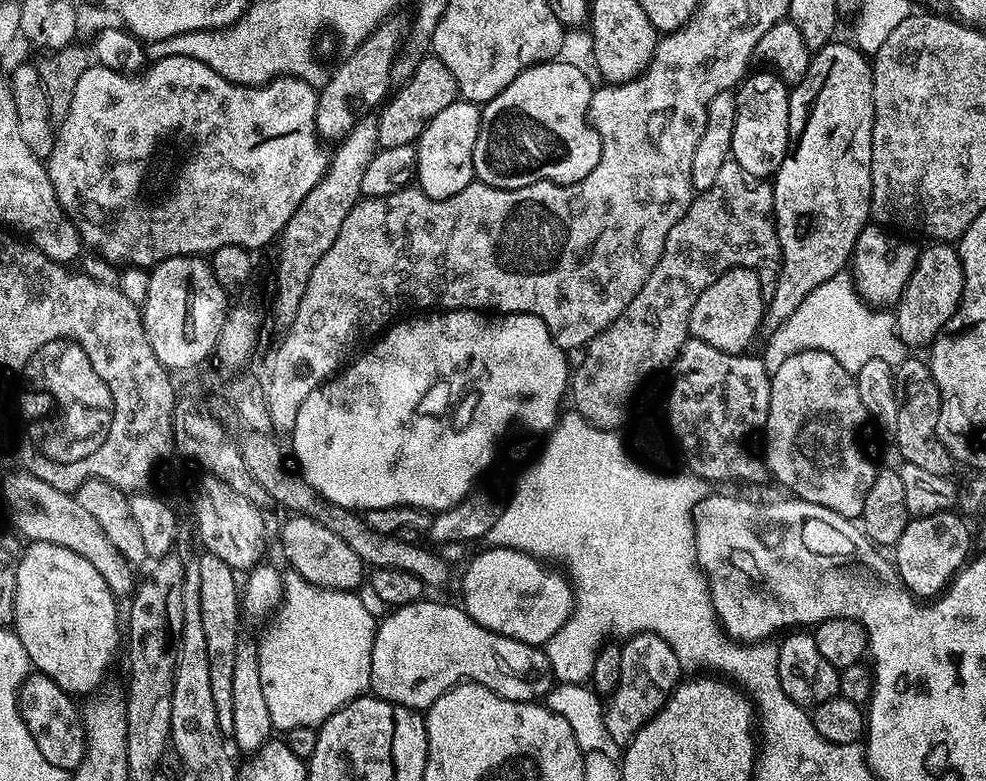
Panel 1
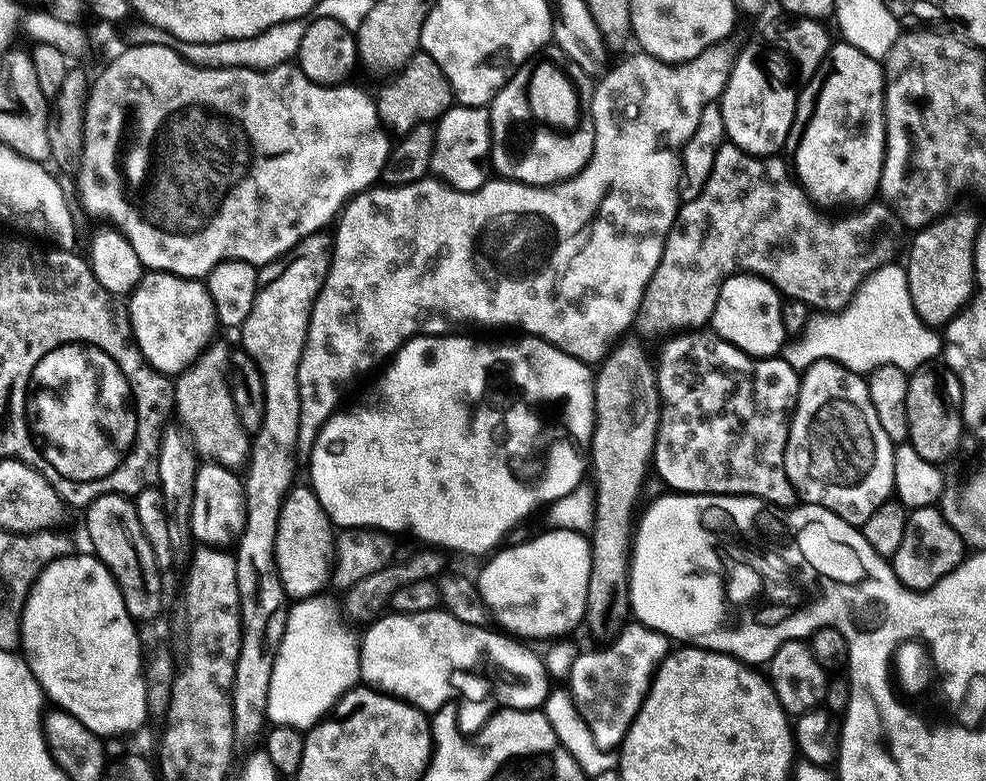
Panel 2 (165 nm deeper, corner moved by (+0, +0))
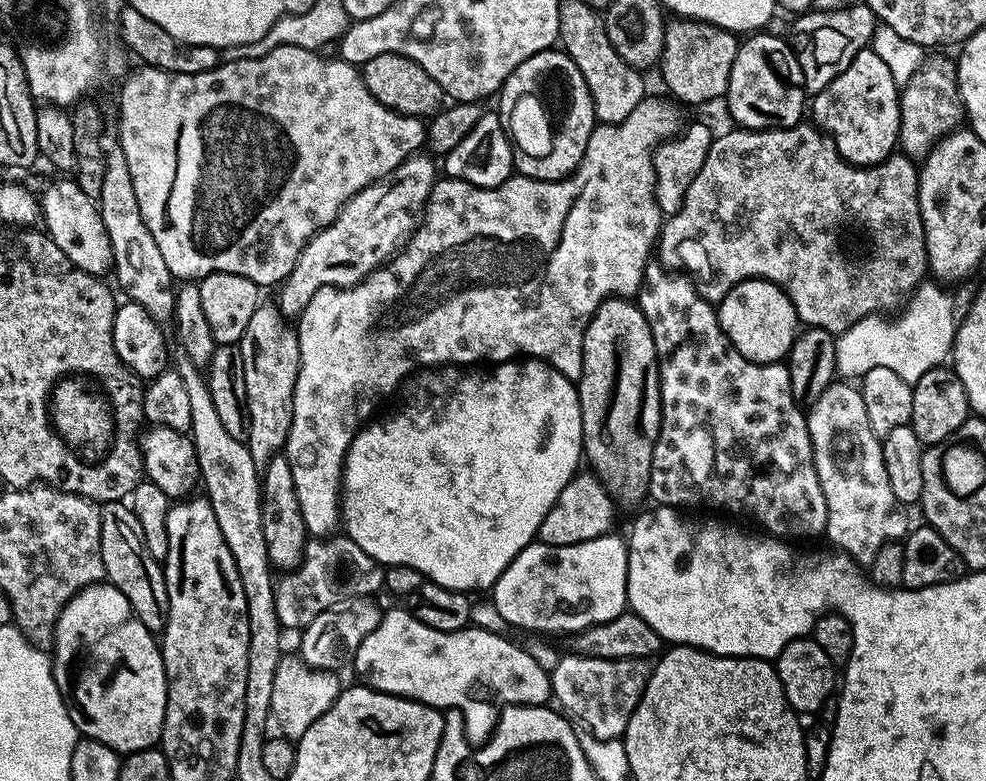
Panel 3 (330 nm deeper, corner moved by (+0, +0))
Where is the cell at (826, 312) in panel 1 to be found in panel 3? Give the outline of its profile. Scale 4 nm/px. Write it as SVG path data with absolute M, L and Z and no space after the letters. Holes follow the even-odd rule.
M925 278L912 289L910 299L895 313L897 316L893 320L887 320L884 314L873 314L839 333L835 337L834 358L837 370L844 375L841 377L863 378L870 370L886 366L886 370L894 370L902 382L913 385L926 374L926 370L941 367L952 355L958 312L956 316L951 298L939 287L943 288Z

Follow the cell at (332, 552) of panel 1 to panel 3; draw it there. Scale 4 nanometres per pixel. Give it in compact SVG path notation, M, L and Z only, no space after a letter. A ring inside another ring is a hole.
M278 454L269 464L263 465L260 509L262 510L262 530L266 534L268 560L273 569L299 568L304 560L304 545L308 543L310 537L307 526L302 522L302 510L298 506L298 494L294 490L294 474L290 474L290 462L283 454Z

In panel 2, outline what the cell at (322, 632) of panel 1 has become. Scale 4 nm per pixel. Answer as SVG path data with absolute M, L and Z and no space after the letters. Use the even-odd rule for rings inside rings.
M323 595L295 601L288 608L284 637L270 674L268 719L273 725L307 730L335 709L337 700L361 683L360 645L340 622L341 613Z

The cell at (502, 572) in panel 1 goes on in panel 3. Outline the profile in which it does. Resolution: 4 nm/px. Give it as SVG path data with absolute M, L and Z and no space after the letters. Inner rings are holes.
M609 534L594 538L590 542L578 542L570 546L550 546L549 544L539 542L530 543L512 559L510 566L506 566L504 573L492 585L490 595L492 595L490 596L490 603L496 607L497 617L503 623L505 620L506 623L513 624L516 628L525 628L528 634L548 634L544 632L564 632L563 634L571 634L580 632L583 628L589 628L595 624L610 622L614 618L621 616L628 608L628 545L625 537L623 535L620 537L615 536L615 534Z

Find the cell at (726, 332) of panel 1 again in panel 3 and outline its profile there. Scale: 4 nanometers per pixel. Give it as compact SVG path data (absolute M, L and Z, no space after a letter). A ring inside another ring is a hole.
M744 280L730 290L718 304L720 329L747 360L755 364L775 364L787 357L798 335L798 317L783 290L768 280Z

